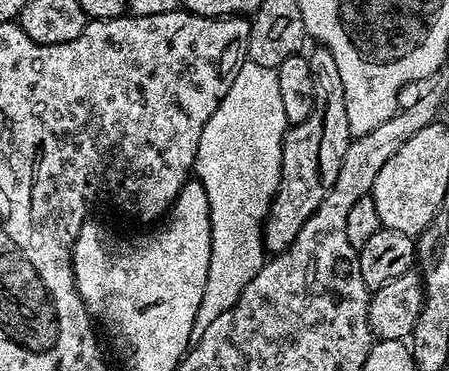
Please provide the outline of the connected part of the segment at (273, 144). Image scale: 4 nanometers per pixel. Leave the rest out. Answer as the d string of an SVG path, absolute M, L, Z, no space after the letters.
M242 61L235 84L231 84L220 107L209 117L197 145L195 178L203 184L209 201L211 263L205 273L207 288L195 316L194 335L207 332L207 324L233 307L243 288L267 261L262 227L280 183L281 148L286 133L276 69Z

